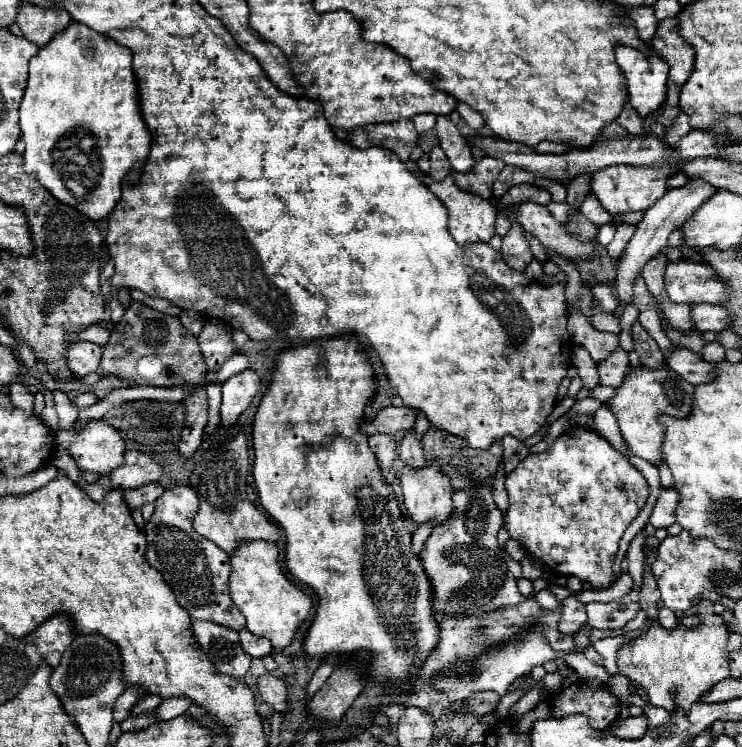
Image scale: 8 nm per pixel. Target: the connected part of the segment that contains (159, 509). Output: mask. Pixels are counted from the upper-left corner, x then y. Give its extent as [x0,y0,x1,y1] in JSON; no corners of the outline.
[144,486,246,630]

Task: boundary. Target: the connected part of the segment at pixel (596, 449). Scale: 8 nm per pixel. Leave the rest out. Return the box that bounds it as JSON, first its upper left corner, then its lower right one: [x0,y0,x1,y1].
[504,428,648,588]

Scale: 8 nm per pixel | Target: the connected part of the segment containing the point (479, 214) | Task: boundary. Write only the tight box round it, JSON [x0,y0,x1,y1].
[418,172,496,246]

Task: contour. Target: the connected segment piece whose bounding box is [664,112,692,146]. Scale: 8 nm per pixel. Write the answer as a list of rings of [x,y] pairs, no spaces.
[[[680,112],[678,118],[674,120],[674,124],[672,124],[670,128],[666,128],[664,142],[666,142],[668,146],[674,146],[674,144],[678,144],[678,140],[680,140],[682,136],[686,136],[690,130],[692,130],[692,128],[690,128],[688,116],[684,116],[684,112]]]

